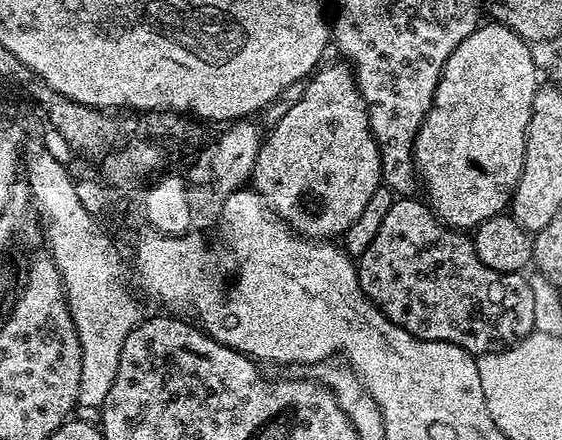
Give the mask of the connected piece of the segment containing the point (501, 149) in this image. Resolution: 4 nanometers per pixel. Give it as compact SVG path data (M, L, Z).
M485 21L443 65L433 104L413 146L413 157L423 191L425 187L429 194L427 202L448 227L475 229L483 221L502 214L512 204L513 190L523 173L525 138L539 90L533 51L534 48L507 25Z

